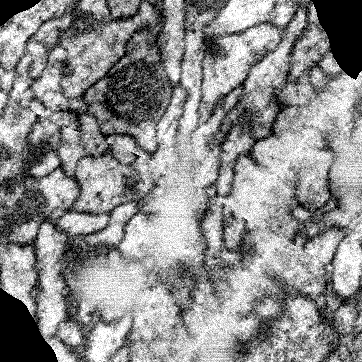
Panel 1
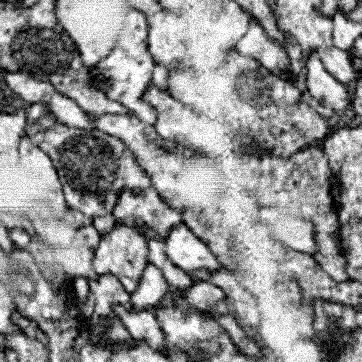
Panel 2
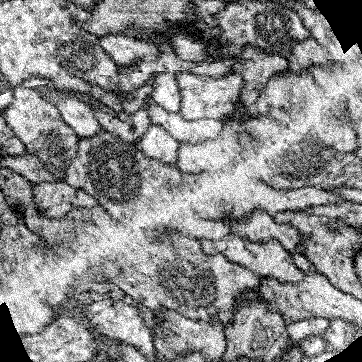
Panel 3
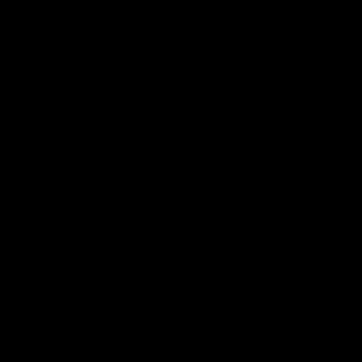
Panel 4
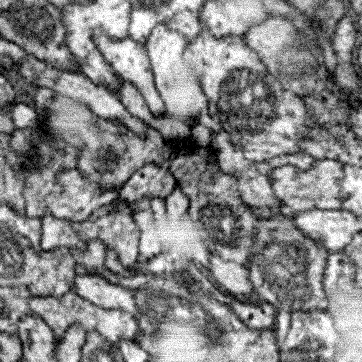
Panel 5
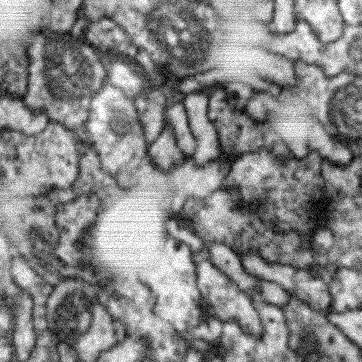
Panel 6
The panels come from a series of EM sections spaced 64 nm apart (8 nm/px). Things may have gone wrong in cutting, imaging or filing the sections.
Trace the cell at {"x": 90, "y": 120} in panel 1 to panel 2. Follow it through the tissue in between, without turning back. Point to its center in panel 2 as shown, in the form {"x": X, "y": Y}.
{"x": 103, "y": 225}

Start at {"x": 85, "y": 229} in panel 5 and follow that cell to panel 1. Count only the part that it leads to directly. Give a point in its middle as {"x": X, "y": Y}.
{"x": 102, "y": 181}

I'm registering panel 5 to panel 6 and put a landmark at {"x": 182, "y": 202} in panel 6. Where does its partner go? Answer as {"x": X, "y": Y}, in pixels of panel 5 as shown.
{"x": 170, "y": 156}

